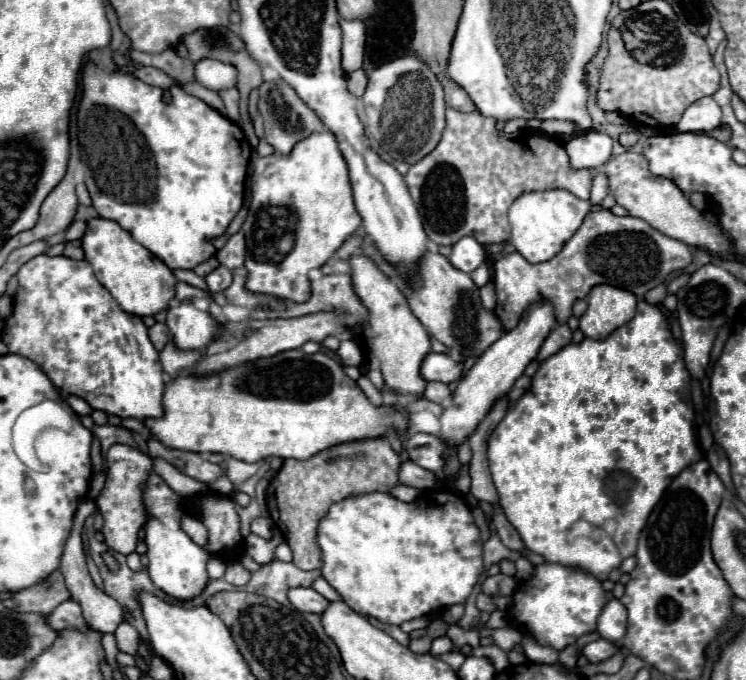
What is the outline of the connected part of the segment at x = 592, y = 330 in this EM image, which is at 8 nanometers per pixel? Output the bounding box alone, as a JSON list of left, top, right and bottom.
[579,284,637,340]

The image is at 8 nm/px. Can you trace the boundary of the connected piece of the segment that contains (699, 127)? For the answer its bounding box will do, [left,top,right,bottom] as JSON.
[677,96,721,132]

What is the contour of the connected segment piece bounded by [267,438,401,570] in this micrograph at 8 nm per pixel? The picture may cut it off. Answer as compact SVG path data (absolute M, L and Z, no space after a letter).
M389 438L339 444L315 454L309 460L285 460L267 488L267 506L277 508L277 514L269 516L285 536L285 542L293 552L293 564L301 570L317 570L321 566L321 558L315 532L317 522L325 516L327 508L347 496L387 492L391 486L399 484L399 466L401 460L391 450Z

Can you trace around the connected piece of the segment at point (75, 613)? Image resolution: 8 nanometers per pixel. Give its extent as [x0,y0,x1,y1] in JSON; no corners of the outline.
[47,600,89,632]

